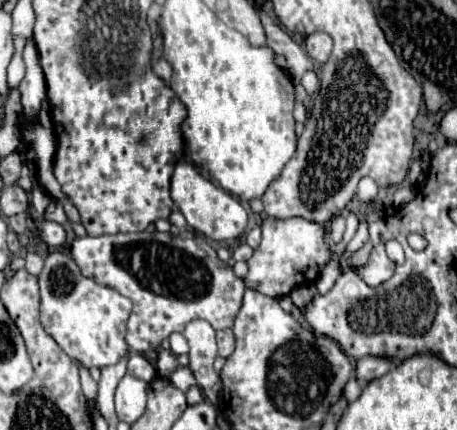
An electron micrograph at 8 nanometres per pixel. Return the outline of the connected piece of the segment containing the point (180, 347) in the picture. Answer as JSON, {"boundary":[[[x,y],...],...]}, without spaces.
{"boundary":[[[172,333],[172,335],[170,335],[170,349],[172,349],[172,353],[176,353],[176,355],[188,353],[188,343],[186,343],[186,339],[184,339],[182,333]]]}

